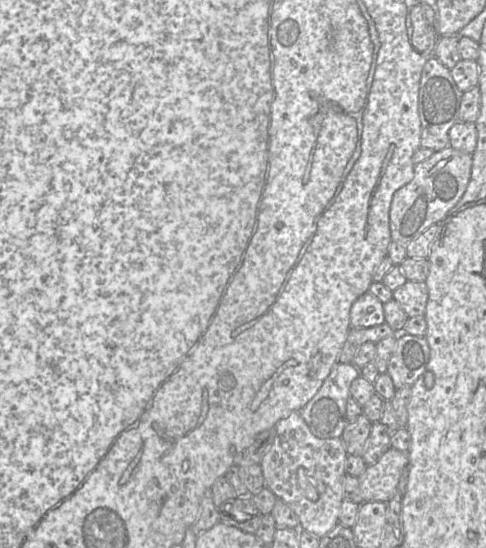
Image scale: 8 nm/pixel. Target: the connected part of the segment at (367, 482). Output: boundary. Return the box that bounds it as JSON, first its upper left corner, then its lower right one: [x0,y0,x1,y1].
[358,447,407,503]

